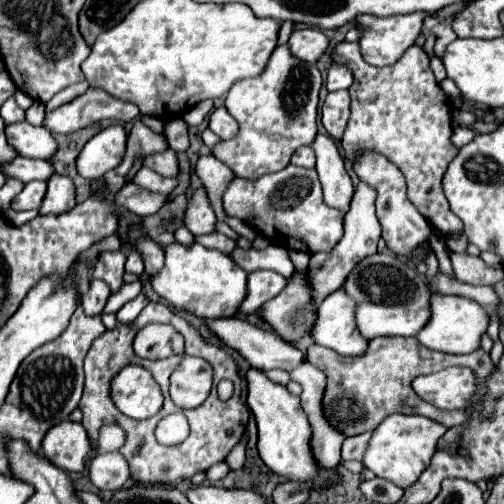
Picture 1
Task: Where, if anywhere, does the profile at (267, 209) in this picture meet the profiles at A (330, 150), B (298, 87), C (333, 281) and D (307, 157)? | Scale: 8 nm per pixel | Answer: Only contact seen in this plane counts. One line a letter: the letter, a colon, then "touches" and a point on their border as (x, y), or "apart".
A: touches (322, 194)
B: touches (261, 175)
C: touches (337, 241)
D: touches (301, 166)

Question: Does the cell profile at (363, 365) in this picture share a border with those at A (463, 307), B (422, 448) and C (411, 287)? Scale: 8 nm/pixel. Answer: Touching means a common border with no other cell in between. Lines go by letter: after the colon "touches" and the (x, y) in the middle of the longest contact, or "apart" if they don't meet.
A: touches (426, 347)
B: touches (411, 414)
C: touches (390, 336)

